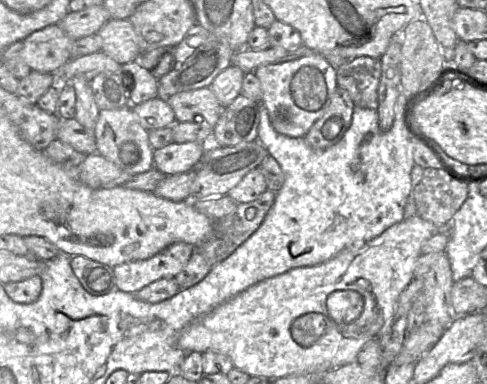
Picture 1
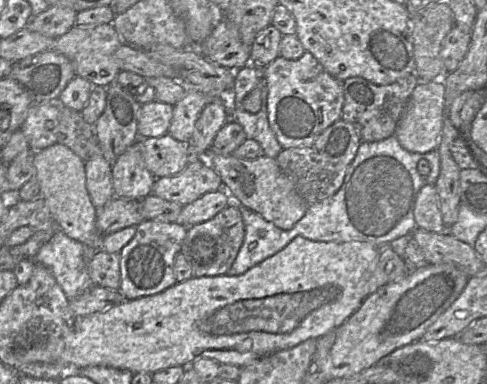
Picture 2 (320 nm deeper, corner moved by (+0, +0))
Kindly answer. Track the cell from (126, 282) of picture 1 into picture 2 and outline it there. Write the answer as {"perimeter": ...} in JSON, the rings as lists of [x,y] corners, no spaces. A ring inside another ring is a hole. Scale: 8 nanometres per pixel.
{"perimeter":[[[144,220],[136,226],[134,237],[120,251],[120,287],[125,300],[158,294],[177,281],[175,256],[181,252],[187,227],[176,222]]]}

